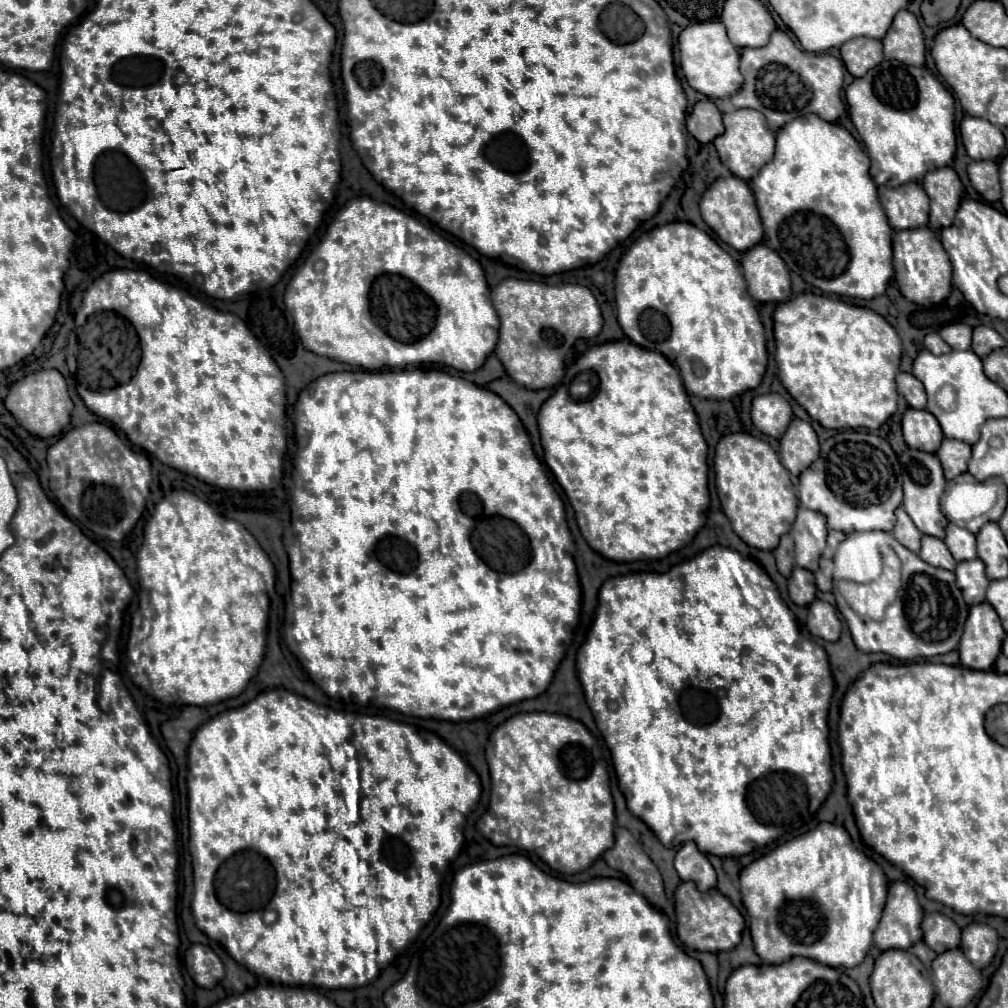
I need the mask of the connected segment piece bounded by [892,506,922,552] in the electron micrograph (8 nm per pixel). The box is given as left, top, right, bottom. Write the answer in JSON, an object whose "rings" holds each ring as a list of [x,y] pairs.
{"rings":[[[902,506],[896,508],[896,526],[894,526],[894,532],[892,532],[892,534],[894,534],[894,538],[896,538],[902,546],[910,548],[912,552],[918,552],[922,534],[920,534],[920,530],[914,526],[914,522],[910,520],[910,516],[906,514],[906,510],[904,510]]]}

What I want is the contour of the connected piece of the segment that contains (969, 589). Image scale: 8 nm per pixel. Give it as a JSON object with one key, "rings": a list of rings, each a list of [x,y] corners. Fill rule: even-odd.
{"rings":[[[974,558],[974,560],[958,562],[958,566],[956,566],[954,572],[956,572],[956,584],[964,592],[966,604],[972,606],[972,604],[982,602],[984,594],[986,594],[986,588],[990,584],[990,580],[984,574],[982,560]]]}

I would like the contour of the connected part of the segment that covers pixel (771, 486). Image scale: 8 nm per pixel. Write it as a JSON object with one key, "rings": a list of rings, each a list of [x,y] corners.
{"rings":[[[728,434],[720,438],[716,446],[714,472],[718,498],[732,530],[752,548],[774,550],[780,536],[790,530],[798,508],[790,472],[782,466],[776,450],[768,442],[750,434]]]}

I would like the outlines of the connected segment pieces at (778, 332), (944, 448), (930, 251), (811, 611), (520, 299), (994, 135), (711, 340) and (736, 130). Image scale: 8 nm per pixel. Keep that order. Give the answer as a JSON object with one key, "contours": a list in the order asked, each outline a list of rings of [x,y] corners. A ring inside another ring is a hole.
{"contours":[[[[804,292],[778,304],[772,318],[780,382],[814,420],[826,428],[878,430],[896,412],[898,392],[894,376],[900,366],[902,342],[896,330],[878,312],[836,298]]],[[[944,438],[942,446],[938,448],[936,456],[940,458],[944,466],[946,480],[956,478],[958,474],[968,470],[968,460],[970,460],[970,444],[954,438]]],[[[910,228],[894,234],[894,274],[900,292],[910,302],[930,306],[942,302],[950,294],[950,260],[946,260],[946,252],[942,252],[942,244],[938,236],[928,228]]],[[[814,600],[808,606],[808,630],[812,636],[824,638],[824,640],[838,640],[842,622],[836,614],[836,608],[824,600]]],[[[506,278],[492,290],[492,304],[502,322],[496,354],[506,374],[518,384],[528,388],[556,386],[564,372],[564,358],[570,354],[574,342],[578,338],[594,338],[602,328],[602,314],[594,294],[588,288],[576,286],[576,284],[564,284],[558,288],[558,286],[548,286],[544,282]]],[[[964,116],[960,122],[960,136],[972,160],[996,160],[1006,150],[1002,132],[982,118]]],[[[674,222],[644,232],[618,264],[614,294],[618,322],[624,334],[634,344],[662,352],[674,362],[690,394],[730,400],[760,384],[766,370],[766,336],[754,302],[748,290],[744,290],[740,264],[694,224]]],[[[740,108],[734,112],[724,114],[724,134],[714,138],[714,146],[718,150],[718,156],[722,164],[738,178],[750,180],[752,176],[758,174],[758,170],[768,164],[774,158],[774,132],[768,126],[766,118],[762,112],[752,110],[752,108]]]]}

